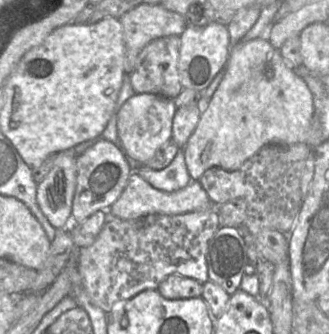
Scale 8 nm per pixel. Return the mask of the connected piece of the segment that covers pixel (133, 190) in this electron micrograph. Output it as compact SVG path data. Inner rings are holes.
M131 169L131 174L126 187L119 198L110 206L107 211L108 215L112 215L123 220L132 220L151 214L178 215L188 212L202 211L213 208L213 206L214 204L211 202L199 181L191 180L186 187L180 190L174 192L165 192L152 187L148 182L142 179L138 173L134 173L134 171Z

